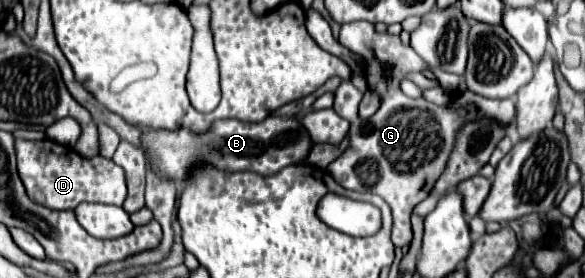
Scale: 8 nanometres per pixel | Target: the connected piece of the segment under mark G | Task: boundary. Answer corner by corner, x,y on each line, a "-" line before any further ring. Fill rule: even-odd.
349,22
341,24
339,42
365,60
365,78
369,90
375,90
379,96
383,96
383,100
371,118
361,122
357,130
349,130
351,144
341,158
333,162
333,178
347,190
373,192
381,196
393,212
391,242
403,248
409,246
413,238
409,222
411,210
429,196
431,186
441,176
441,170
449,158
449,150
453,148
453,134
457,132
457,126
461,126
465,118
477,118
477,114
487,114
497,118
497,122
511,124
515,120
515,102
513,98
481,98
469,90
453,98
447,108
427,100
409,100
399,88
401,80
411,72
423,72
431,68
417,52
413,52
411,46
403,44
399,36
377,32
369,22

